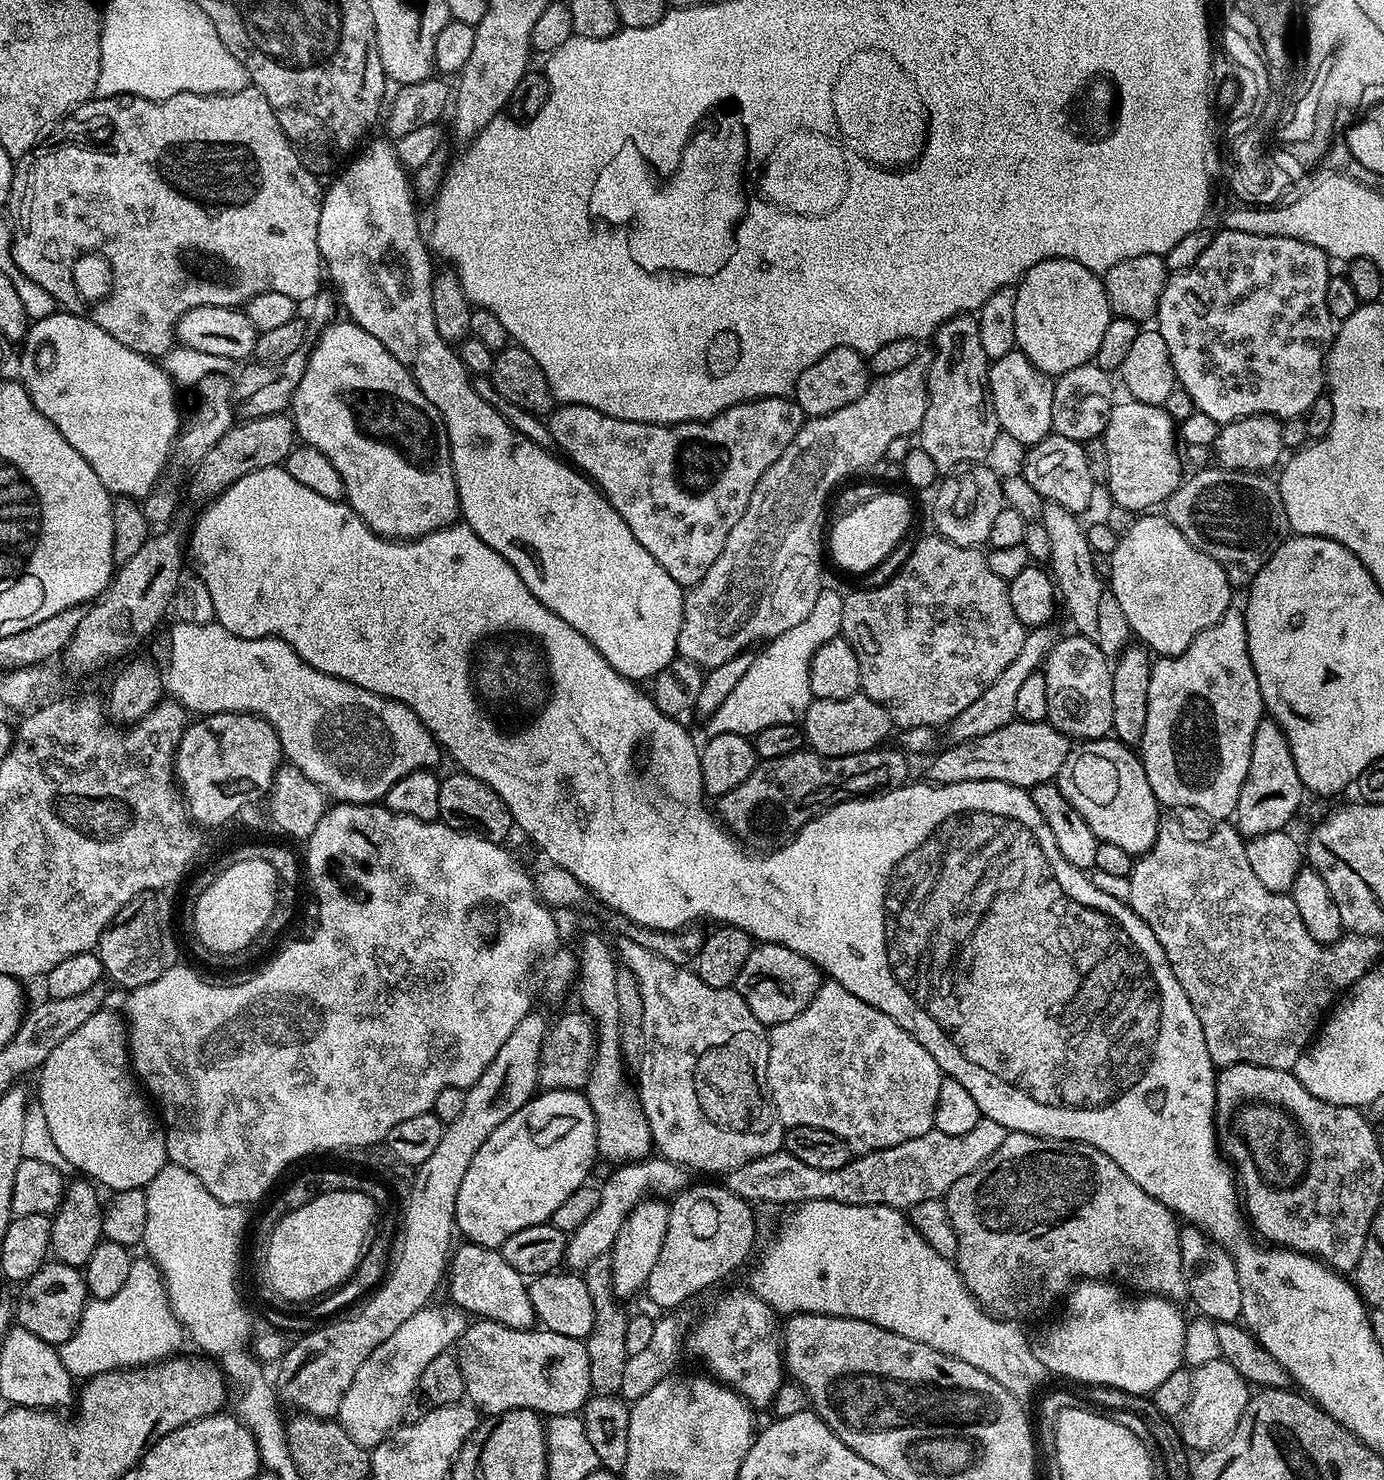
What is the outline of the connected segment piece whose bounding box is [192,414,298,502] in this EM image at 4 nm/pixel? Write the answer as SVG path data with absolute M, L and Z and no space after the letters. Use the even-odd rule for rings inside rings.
M291 415L263 416L253 420L241 419L233 423L229 431L211 446L204 458L194 464L196 473L192 476L192 492L203 502L221 496L234 482L246 474L263 468L275 468L285 463L284 459L298 444L296 425Z

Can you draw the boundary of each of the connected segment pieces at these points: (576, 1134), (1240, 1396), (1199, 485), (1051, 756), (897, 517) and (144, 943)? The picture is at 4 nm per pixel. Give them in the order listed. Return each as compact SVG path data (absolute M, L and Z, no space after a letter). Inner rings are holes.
M580 1090L541 1091L528 1100L522 1110L510 1114L510 1118L478 1146L478 1154L474 1154L474 1162L470 1162L462 1186L458 1186L456 1227L459 1235L464 1235L463 1239L469 1244L499 1249L510 1234L518 1234L518 1230L526 1230L526 1226L549 1223L554 1210L558 1210L574 1190L585 1187L587 1180L584 1179L591 1174L592 1163L597 1160L596 1119L587 1095Z
M1223 1358L1198 1366L1192 1377L1194 1390L1190 1393L1186 1410L1178 1418L1178 1427L1184 1447L1189 1450L1197 1448L1197 1453L1203 1454L1210 1448L1218 1447L1232 1433L1234 1426L1238 1426L1250 1399L1250 1385Z
M1205 466L1193 471L1193 476L1185 479L1174 490L1174 494L1166 501L1166 515L1169 522L1178 526L1187 540L1202 554L1210 554L1218 566L1226 574L1226 578L1232 583L1233 589L1244 590L1251 584L1252 579L1266 566L1266 562L1278 550L1278 546L1284 543L1290 535L1288 519L1286 518L1286 506L1282 506L1280 489L1271 475L1254 472L1256 482L1252 480L1248 486L1242 486L1240 490L1240 472L1221 470L1216 466Z
M1017 718L1002 726L1002 730L993 730L991 734L982 734L982 738L970 738L966 742L949 743L947 747L945 752L937 751L927 761L927 779L931 783L1006 782L1010 786L1031 790L1039 784L1055 781L1074 744L1068 735L1060 733L1049 722L1026 722Z
M883 490L876 498L855 507L850 514L836 516L833 521L826 536L826 548L827 551L832 551L833 562L848 572L868 572L871 568L878 567L895 550L896 543L907 534L908 527L912 524L912 504L900 492Z
M163 891L136 895L108 924L96 947L105 975L115 985L131 990L154 982L177 965L179 941L172 928L172 906Z

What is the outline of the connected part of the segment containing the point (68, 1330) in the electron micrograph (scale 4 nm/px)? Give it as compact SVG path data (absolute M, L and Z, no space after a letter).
M49 1262L40 1267L38 1274L23 1281L21 1288L24 1289L16 1300L16 1308L14 1304L15 1323L30 1330L30 1334L38 1334L42 1342L65 1344L74 1334L90 1299L83 1271L69 1264Z

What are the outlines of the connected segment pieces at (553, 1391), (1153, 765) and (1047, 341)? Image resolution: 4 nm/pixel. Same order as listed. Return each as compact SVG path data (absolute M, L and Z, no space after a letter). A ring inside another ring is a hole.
M476 1318L461 1334L454 1355L462 1370L464 1395L485 1417L491 1418L519 1408L534 1410L548 1418L570 1416L579 1413L589 1396L593 1395L587 1343L547 1330L536 1331L535 1327L511 1328L497 1320Z
M1243 611L1225 612L1220 623L1197 634L1181 656L1157 659L1151 670L1146 726L1138 743L1138 755L1157 804L1165 809L1193 808L1213 820L1231 817L1236 811L1242 782L1246 782L1250 770L1254 730L1258 730L1258 722L1266 712L1250 662Z
M1050 258L1038 262L1038 266L1030 266L1026 275L1020 277L1015 285L1014 298L1014 334L1016 348L1038 366L1038 370L1055 378L1066 370L1074 370L1074 366L1089 363L1095 357L1098 345L1102 342L1102 334L1106 334L1106 326L1114 319L1112 307L1108 304L1108 295L1104 289L1104 281L1097 273L1086 270L1082 262L1066 258Z

